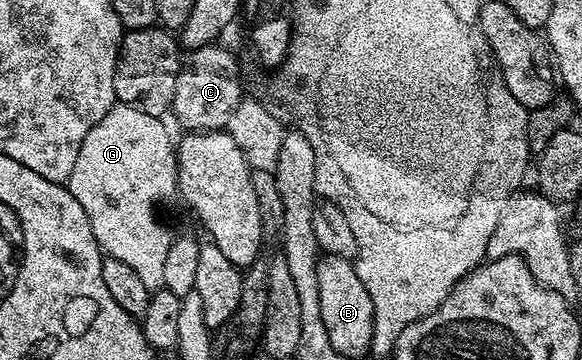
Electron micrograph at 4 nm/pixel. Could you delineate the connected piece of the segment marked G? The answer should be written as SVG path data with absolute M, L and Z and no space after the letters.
M116 103L114 107L85 135L81 143L81 151L77 155L77 163L73 163L73 171L65 182L67 190L85 207L85 215L89 215L89 223L93 227L93 235L104 254L113 259L121 259L128 267L133 267L141 278L141 283L149 290L162 286L165 275L165 255L169 255L173 234L155 218L155 204L166 197L175 197L179 180L179 159L177 141L167 130L163 117L145 115L145 111L137 111L137 107L129 107Z

